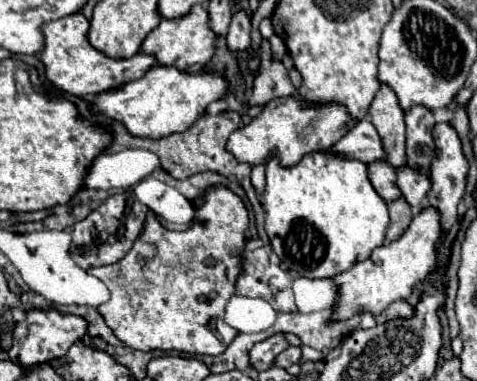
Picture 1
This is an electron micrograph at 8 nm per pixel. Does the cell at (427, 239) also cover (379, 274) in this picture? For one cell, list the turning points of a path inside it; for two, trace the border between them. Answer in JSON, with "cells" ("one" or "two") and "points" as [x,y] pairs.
{"cells":"one","points":[[421,255],[386,280]]}

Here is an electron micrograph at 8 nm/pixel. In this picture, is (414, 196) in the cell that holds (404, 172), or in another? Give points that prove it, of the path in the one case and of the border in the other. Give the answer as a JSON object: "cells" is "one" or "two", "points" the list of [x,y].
{"cells":"one","points":[[406,185]]}

